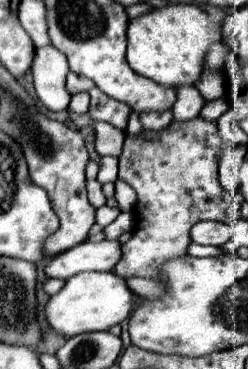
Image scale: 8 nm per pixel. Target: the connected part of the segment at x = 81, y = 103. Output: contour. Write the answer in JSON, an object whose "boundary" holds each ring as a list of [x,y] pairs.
{"boundary":[[[80,92],[80,94],[72,94],[70,106],[68,110],[78,112],[78,114],[85,114],[88,112],[88,92]]]}

